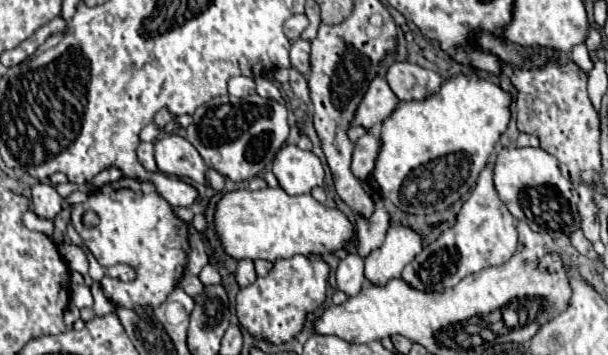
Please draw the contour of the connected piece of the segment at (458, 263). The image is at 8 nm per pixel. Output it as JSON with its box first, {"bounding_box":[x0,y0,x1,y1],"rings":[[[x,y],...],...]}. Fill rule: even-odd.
{"bounding_box":[401,165,517,293],"rings":[[[487,165],[477,179],[471,197],[461,205],[455,225],[445,229],[433,243],[427,245],[401,273],[413,289],[439,293],[443,289],[455,287],[463,277],[479,273],[485,267],[505,265],[517,249],[517,219],[507,211],[503,201],[493,187],[493,167]]]}

